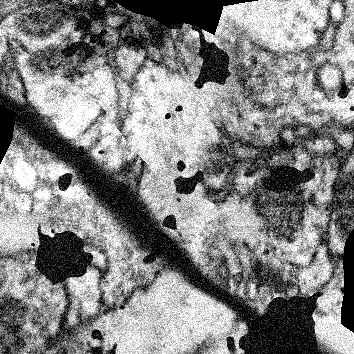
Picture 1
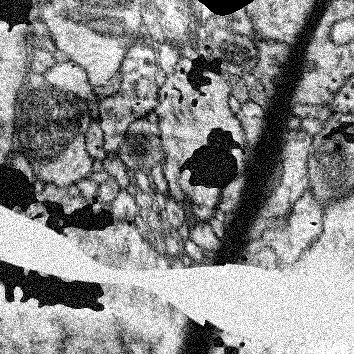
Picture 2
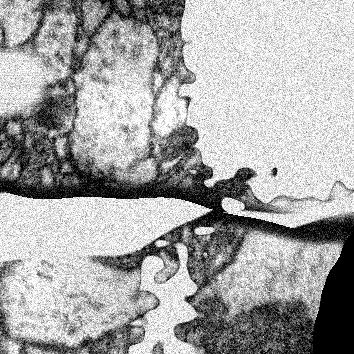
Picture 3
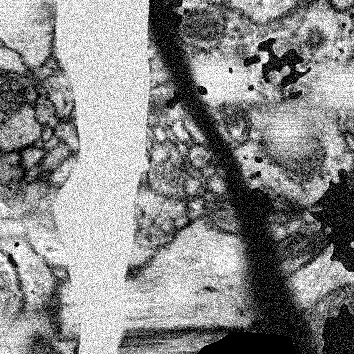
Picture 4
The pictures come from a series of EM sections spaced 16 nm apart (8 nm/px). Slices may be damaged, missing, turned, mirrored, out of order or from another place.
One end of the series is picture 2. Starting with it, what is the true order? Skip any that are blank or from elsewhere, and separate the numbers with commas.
2, 4, 3, 1

